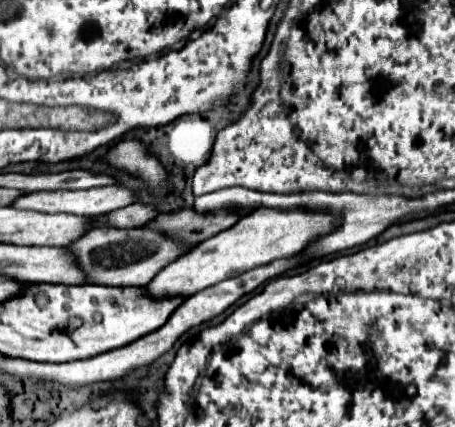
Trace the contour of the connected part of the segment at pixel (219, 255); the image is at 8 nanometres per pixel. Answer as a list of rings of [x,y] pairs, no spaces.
[[[269,207],[255,209],[231,229],[221,231],[211,239],[205,239],[193,251],[189,251],[187,255],[179,257],[163,271],[159,271],[159,275],[145,287],[147,295],[153,299],[175,297],[175,295],[181,295],[181,297],[195,295],[205,287],[213,287],[215,283],[241,275],[253,267],[261,267],[281,257],[297,255],[297,251],[301,251],[305,243],[313,243],[317,235],[325,235],[325,231],[333,231],[333,227],[339,227],[339,225],[341,225],[341,219],[323,211],[301,211],[301,209],[281,211],[281,209],[269,209]]]

